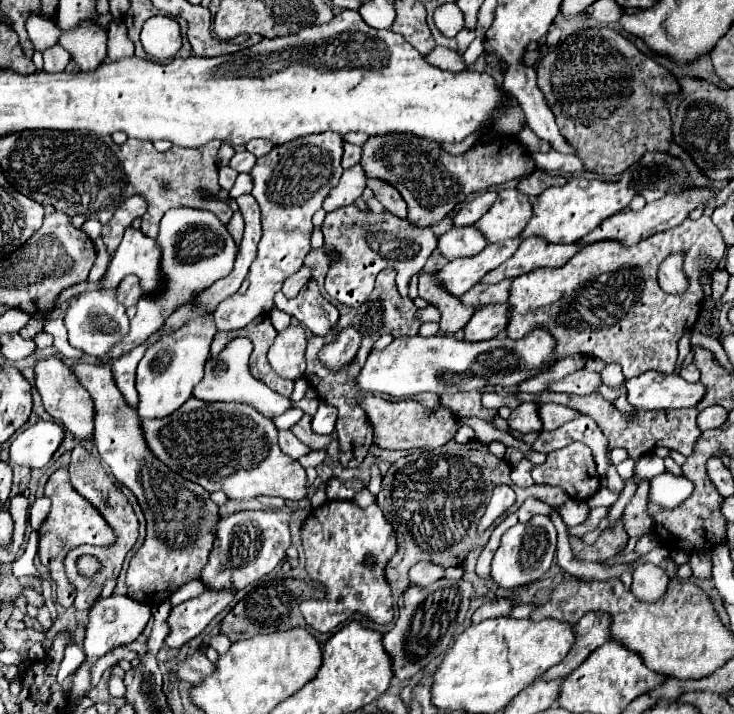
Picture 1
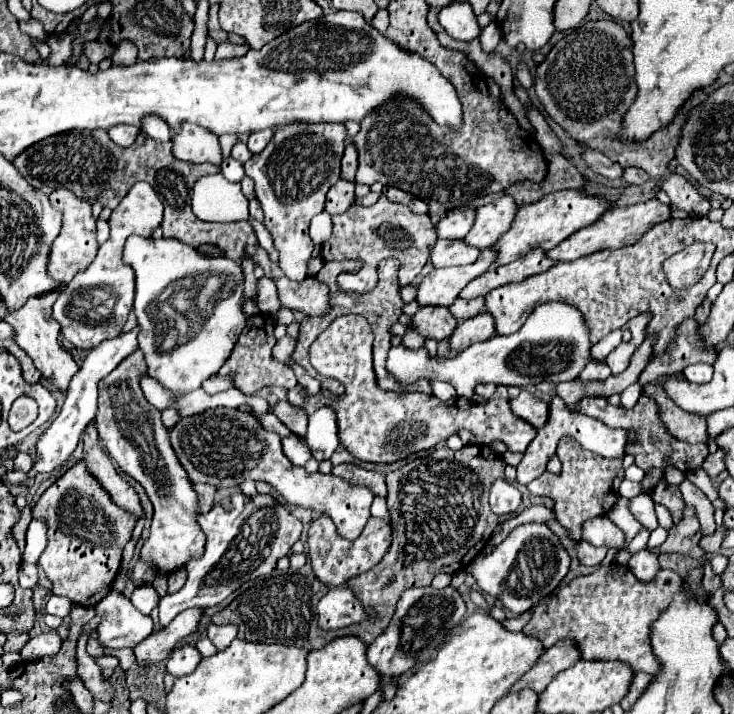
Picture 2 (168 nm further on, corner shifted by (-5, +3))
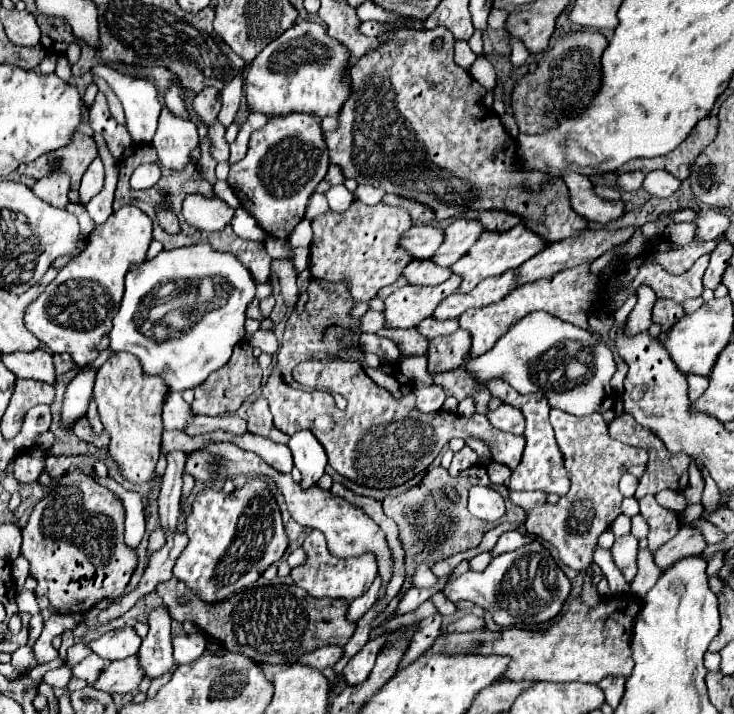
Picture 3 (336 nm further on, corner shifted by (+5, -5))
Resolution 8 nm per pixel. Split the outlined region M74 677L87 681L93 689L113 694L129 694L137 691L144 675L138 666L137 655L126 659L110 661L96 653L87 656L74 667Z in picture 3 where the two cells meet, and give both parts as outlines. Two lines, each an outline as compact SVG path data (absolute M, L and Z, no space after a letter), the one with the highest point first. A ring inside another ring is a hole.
M96 653L87 656L86 660L82 660L74 667L70 667L70 671L74 677L87 681L87 685L96 681L100 677L100 673L110 665L112 661L101 658Z
M137 655L112 661L96 681L90 683L93 689L113 694L129 694L137 691L144 675L138 666Z

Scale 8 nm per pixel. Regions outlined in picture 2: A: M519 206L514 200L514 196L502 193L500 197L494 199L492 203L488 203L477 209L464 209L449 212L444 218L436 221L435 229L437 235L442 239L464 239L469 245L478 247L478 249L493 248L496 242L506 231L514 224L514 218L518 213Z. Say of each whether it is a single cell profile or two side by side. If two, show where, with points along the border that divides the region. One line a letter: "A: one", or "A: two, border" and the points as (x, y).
A: two, border (477, 209), (473, 225), (464, 238)

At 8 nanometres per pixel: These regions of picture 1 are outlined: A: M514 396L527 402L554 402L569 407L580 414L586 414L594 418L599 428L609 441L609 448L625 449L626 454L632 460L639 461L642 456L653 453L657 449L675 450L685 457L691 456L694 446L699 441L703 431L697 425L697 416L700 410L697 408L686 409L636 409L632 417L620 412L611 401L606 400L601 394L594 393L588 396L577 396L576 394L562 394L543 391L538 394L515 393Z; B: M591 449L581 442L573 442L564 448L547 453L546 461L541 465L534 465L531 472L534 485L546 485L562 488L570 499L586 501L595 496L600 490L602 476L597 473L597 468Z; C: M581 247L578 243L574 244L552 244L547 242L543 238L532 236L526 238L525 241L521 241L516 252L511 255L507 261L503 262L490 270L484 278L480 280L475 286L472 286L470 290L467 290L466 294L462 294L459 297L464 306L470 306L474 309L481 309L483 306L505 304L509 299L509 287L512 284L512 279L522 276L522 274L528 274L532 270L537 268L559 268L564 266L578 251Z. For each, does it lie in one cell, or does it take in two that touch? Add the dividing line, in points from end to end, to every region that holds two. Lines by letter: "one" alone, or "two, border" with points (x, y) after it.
A: one
B: one
C: two, border (511, 279), (505, 278), (497, 283), (479, 283)

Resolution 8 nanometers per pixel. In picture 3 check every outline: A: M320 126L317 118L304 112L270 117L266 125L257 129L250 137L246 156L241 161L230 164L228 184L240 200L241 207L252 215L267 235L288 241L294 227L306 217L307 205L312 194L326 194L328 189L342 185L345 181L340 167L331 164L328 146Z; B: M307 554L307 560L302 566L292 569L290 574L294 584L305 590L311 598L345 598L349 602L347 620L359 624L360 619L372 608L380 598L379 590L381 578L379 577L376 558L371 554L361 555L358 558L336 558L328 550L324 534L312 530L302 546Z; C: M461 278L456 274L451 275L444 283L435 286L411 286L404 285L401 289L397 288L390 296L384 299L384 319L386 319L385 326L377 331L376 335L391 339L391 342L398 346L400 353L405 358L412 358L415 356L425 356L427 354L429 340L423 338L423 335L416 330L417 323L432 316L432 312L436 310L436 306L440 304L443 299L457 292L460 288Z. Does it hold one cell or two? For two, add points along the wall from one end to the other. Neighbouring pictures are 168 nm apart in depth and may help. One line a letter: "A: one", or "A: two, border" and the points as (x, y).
A: two, border (330, 163), (325, 175), (315, 187), (315, 191)
B: two, border (378, 576), (374, 578), (370, 586), (362, 594), (349, 602)
C: two, border (415, 327), (405, 329), (386, 328)

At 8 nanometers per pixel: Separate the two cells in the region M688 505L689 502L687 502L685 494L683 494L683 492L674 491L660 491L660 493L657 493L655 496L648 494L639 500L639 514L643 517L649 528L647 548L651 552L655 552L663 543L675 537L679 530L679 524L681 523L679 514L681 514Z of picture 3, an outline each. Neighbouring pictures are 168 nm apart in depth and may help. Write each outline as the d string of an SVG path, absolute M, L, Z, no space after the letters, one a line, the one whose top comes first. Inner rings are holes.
M660 491L655 495L655 499L662 507L677 514L681 514L689 505L683 492Z
M651 494L639 500L639 514L648 524L647 548L651 552L658 550L678 533L681 523L679 514L662 507Z

